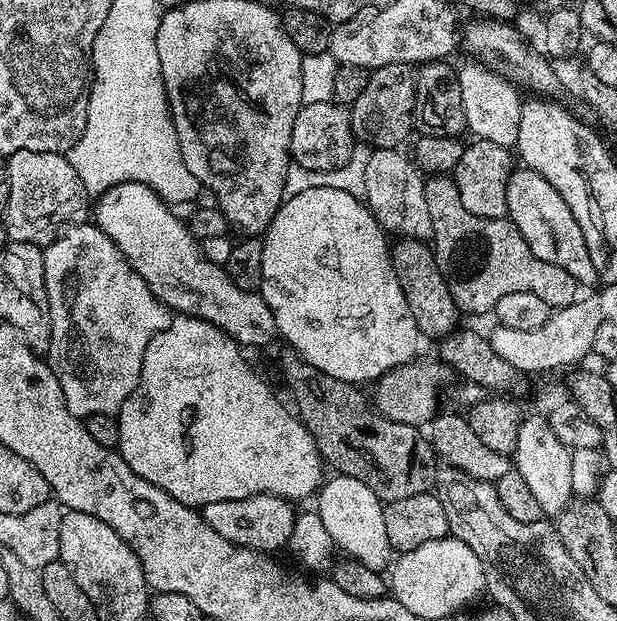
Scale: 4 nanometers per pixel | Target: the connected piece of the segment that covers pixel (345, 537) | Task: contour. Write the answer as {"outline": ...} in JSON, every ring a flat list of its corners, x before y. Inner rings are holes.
{"outline":[[337,474,335,478,329,478,321,486,315,500,317,503,314,503,316,514,322,517,322,525,326,525,326,533,330,533,333,544,339,550,341,547,347,558,356,559,366,565,366,569,383,572,394,559,390,537,386,537,385,504,371,489,350,476]]}

